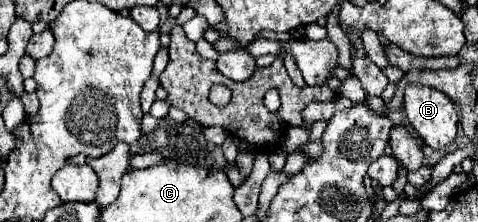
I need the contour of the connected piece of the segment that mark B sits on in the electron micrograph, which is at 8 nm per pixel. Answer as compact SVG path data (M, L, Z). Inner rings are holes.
M408 84L404 90L404 110L424 144L440 150L456 138L458 112L438 88Z

